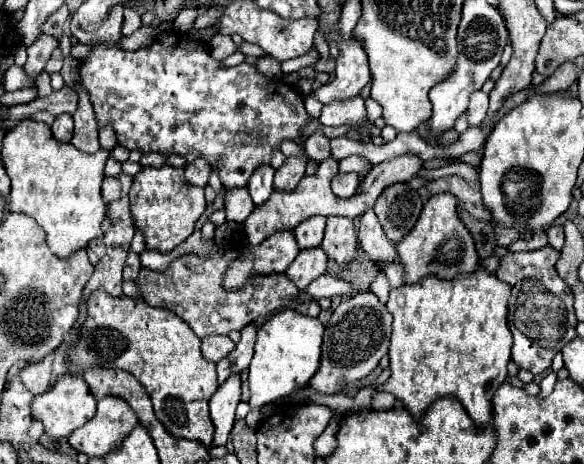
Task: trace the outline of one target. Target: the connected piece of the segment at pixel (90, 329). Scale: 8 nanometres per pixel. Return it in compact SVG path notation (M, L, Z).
M95 290L89 298L89 318L81 328L79 342L69 350L69 362L75 374L87 366L131 372L145 386L155 416L171 436L197 440L207 448L213 444L209 398L219 386L217 366L203 358L201 338L173 312L153 308L141 298L113 298Z

